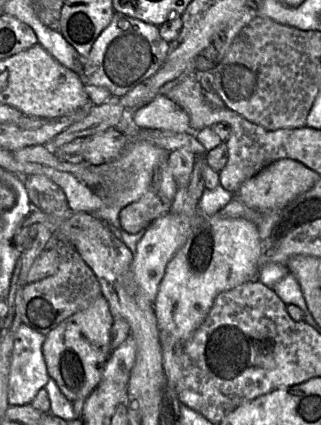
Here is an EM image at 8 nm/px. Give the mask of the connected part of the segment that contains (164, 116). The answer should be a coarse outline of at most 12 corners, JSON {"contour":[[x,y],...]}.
{"contour":[[165,95],[138,107],[142,129],[190,130],[188,114]]}

